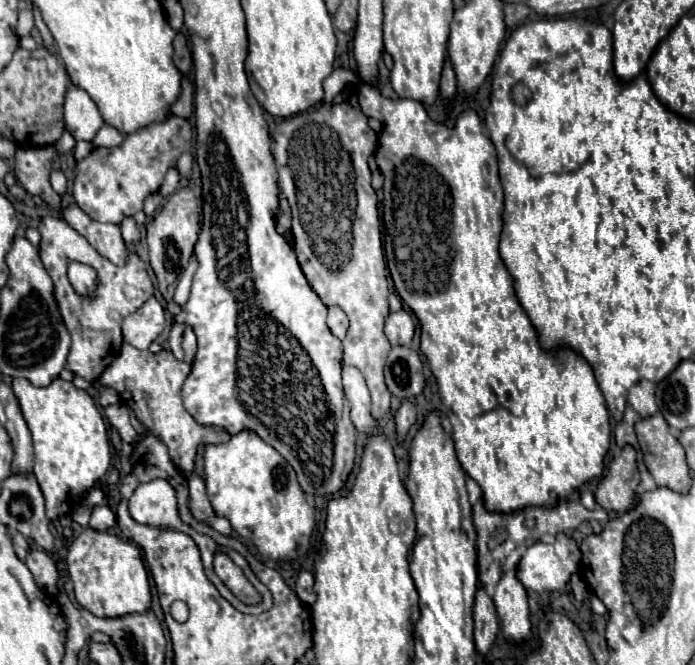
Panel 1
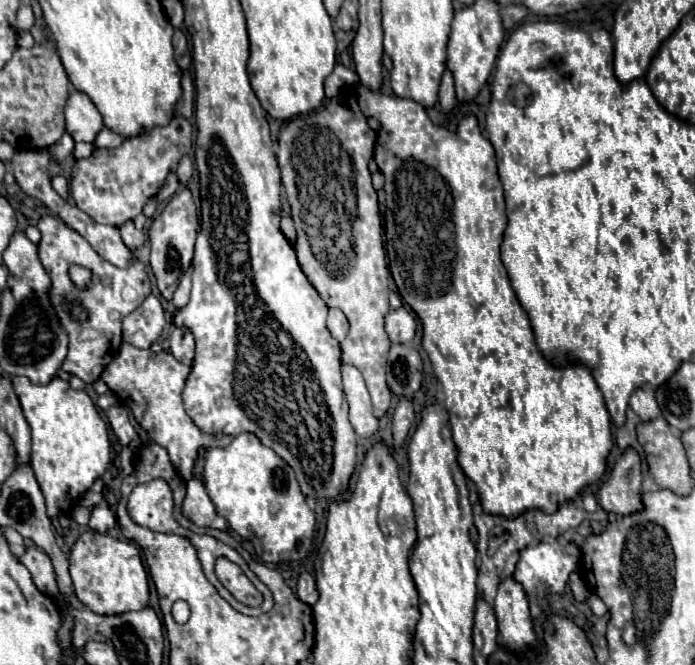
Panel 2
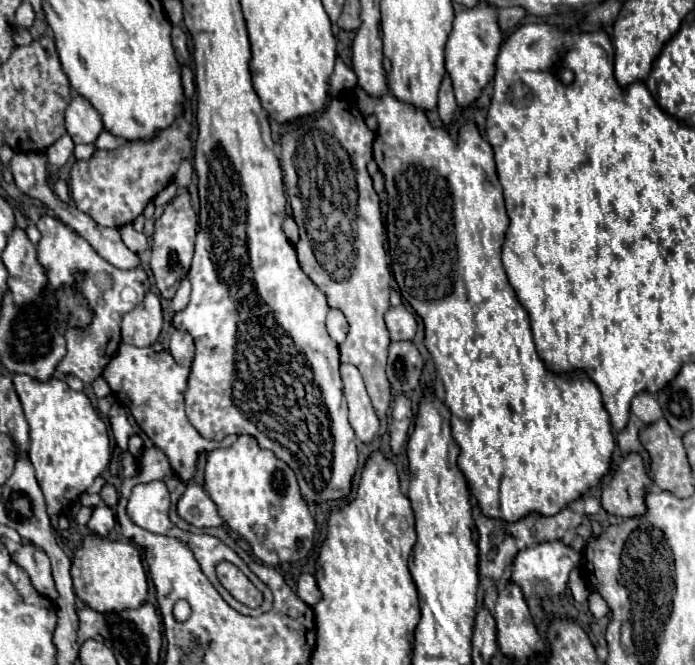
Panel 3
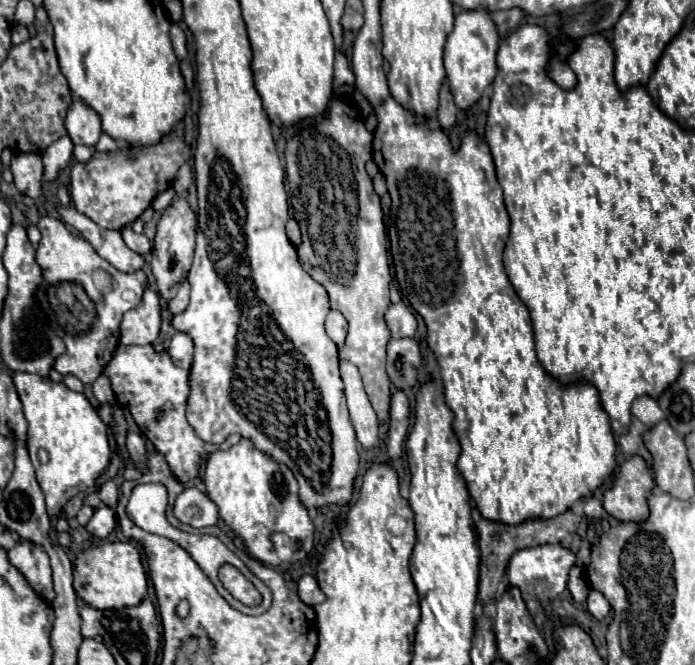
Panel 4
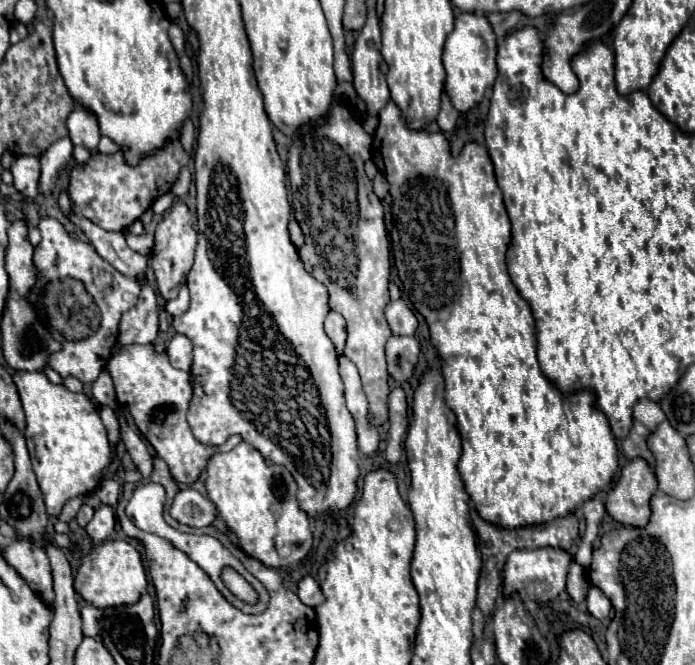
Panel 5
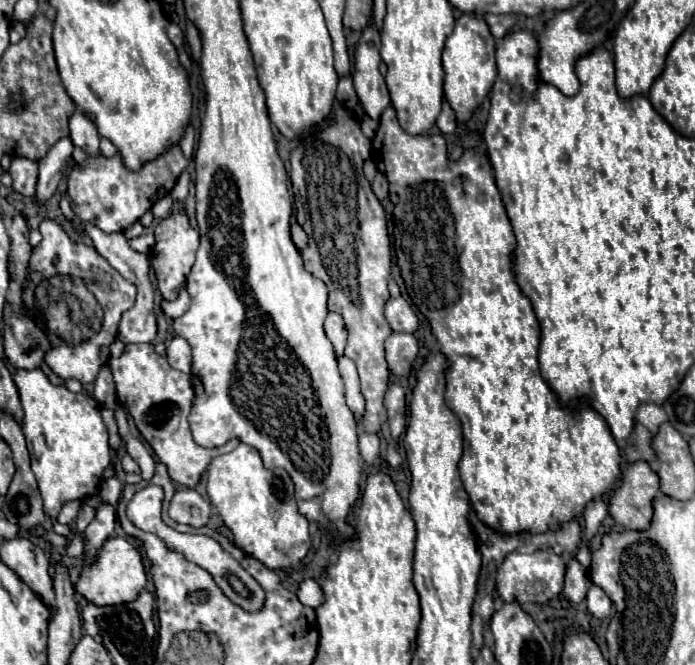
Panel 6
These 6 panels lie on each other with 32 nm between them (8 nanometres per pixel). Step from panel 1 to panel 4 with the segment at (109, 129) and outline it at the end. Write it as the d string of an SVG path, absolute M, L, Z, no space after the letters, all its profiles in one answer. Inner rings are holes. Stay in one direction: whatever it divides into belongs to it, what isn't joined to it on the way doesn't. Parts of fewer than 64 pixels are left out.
M102 134L102 136L100 136L100 140L98 140L98 144L96 144L96 150L102 150L102 152L114 152L114 150L118 150L118 148L120 148L120 144L122 144L122 142L114 140L112 136Z

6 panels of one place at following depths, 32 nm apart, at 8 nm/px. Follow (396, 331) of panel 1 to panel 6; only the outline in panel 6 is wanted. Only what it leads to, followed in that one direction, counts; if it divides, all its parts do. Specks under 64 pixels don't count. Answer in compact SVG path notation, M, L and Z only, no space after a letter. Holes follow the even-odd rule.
M400 296L400 298L390 298L386 304L386 320L394 332L408 332L414 334L418 328L418 318L410 304Z

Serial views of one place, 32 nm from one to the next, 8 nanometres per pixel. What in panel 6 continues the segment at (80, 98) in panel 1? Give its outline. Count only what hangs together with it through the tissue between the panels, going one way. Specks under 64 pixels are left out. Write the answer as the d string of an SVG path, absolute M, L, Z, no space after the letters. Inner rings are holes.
M76 110L70 120L70 140L74 142L74 146L82 148L84 152L88 152L88 156L96 156L100 154L98 144L100 144L100 134L96 130L96 124L80 110Z

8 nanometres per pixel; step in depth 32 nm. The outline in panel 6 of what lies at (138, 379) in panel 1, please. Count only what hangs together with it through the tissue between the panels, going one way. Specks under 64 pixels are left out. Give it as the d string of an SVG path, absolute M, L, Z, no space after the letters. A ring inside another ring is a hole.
M128 344L122 356L110 358L108 366L114 376L118 400L132 414L140 434L154 448L158 460L168 466L168 474L174 482L194 488L214 456L226 454L240 444L238 438L232 438L228 444L208 450L194 442L188 426L188 412L194 400L190 374L174 370L166 356L154 352L152 344Z

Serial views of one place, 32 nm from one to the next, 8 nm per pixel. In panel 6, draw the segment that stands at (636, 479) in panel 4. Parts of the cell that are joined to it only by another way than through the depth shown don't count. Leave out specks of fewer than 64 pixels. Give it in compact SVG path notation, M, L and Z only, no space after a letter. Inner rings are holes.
M644 460L628 464L620 486L610 494L608 512L610 516L630 530L646 530L652 520L652 500L658 486L656 472Z

